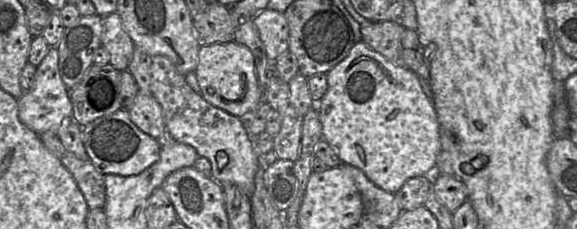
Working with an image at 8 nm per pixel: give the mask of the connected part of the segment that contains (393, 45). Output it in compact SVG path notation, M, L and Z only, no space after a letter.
M383 21L383 22L365 22L361 25L362 42L375 52L384 56L387 60L394 64L402 66L402 35L405 28L400 24L400 21Z

